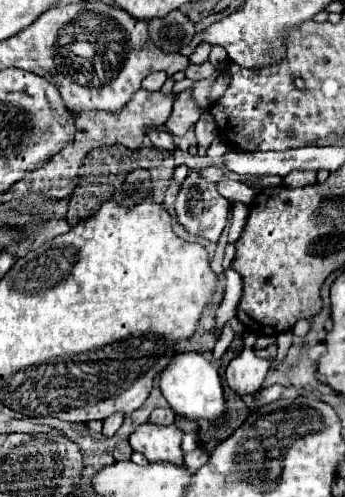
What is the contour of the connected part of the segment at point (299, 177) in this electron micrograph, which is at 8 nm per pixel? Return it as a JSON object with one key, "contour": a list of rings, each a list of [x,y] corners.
{"contour":[[[310,170],[310,172],[290,172],[290,174],[288,174],[286,178],[282,178],[282,180],[284,180],[286,186],[298,188],[298,186],[316,184],[316,174],[318,174],[318,172],[314,172],[314,170]]]}

